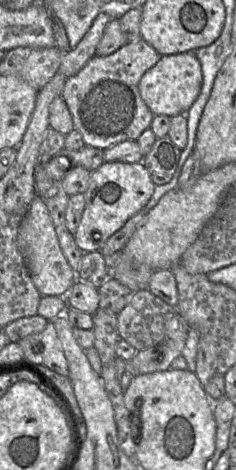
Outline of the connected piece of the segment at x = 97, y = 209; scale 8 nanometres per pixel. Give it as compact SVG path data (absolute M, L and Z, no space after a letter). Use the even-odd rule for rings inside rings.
M142 161L104 162L98 169L91 171L88 187L83 193L85 208L74 235L77 246L82 252L99 251L111 235L146 206L154 189L155 184Z

